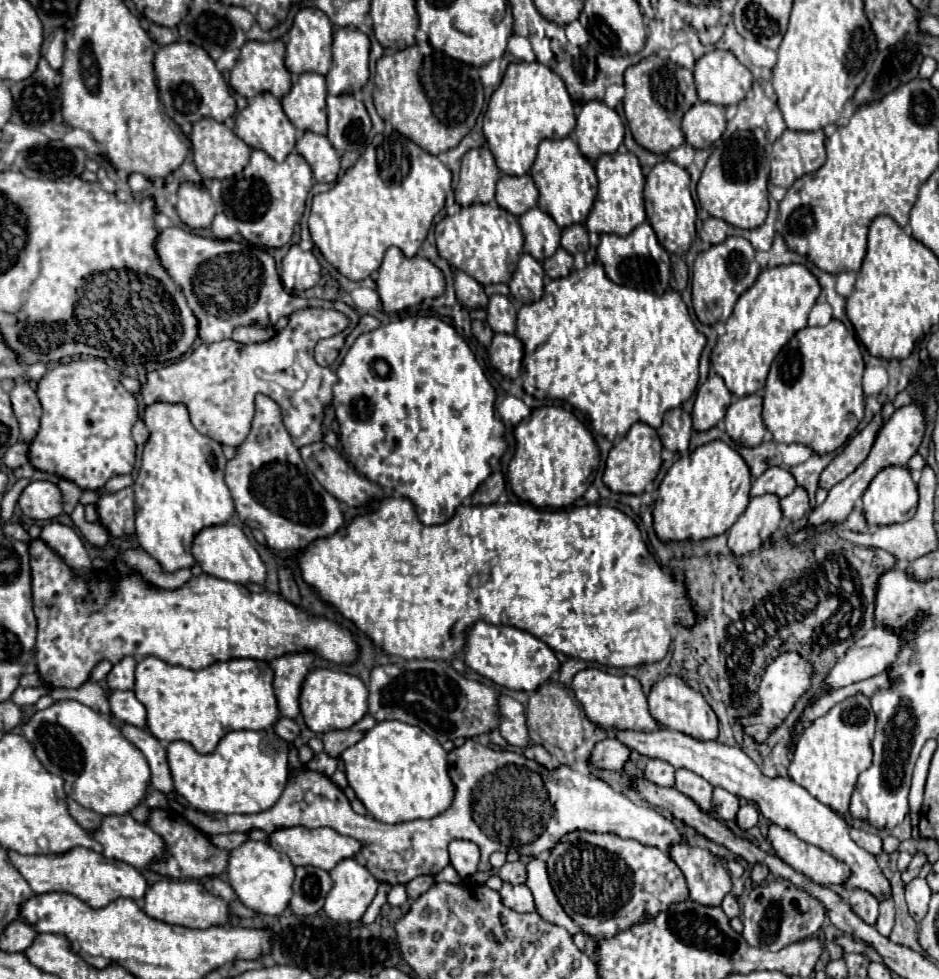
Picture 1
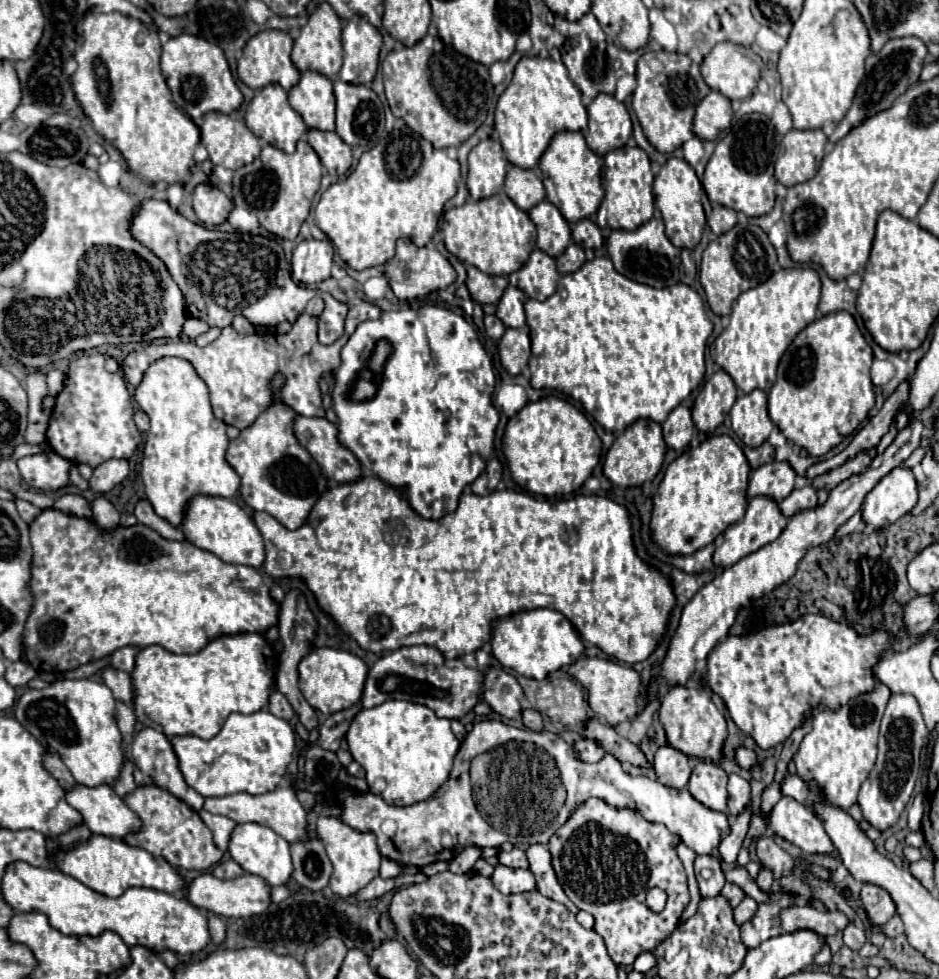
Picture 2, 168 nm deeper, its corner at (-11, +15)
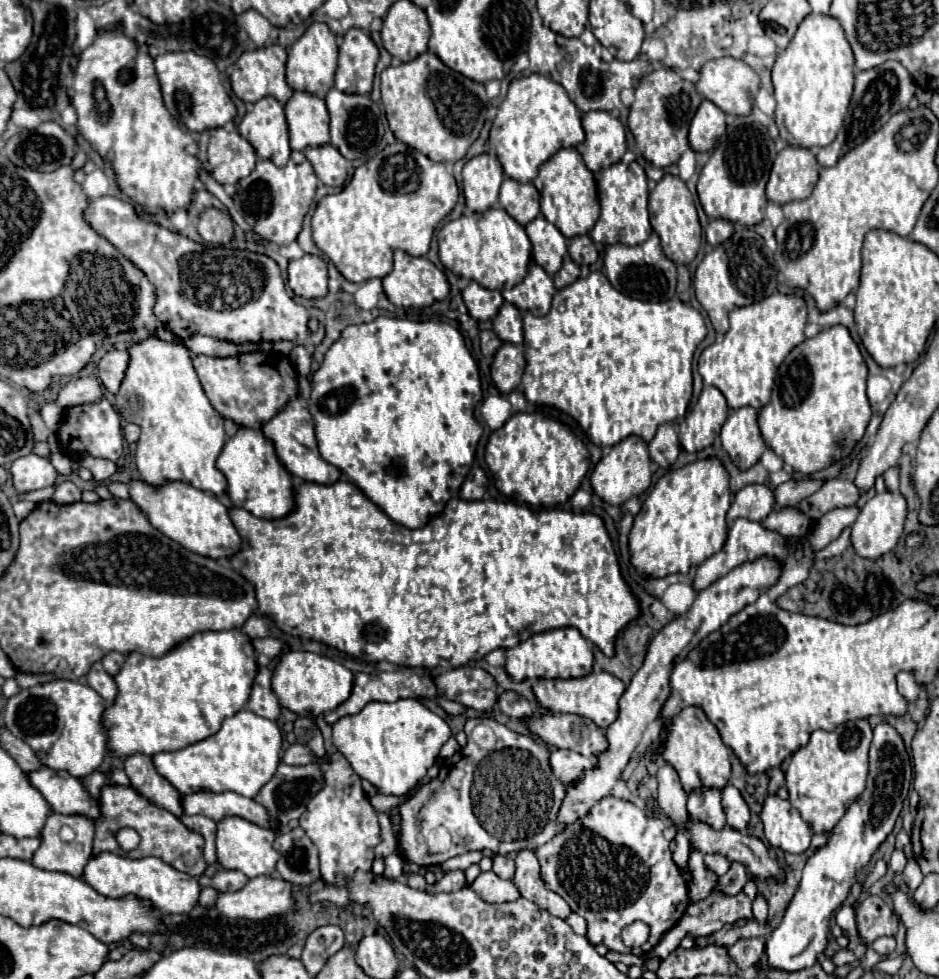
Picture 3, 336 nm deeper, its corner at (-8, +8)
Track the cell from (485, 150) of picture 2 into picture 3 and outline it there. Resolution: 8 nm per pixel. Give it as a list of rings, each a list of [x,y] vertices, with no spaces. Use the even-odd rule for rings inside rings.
[[[493,150],[471,158],[463,166],[463,194],[467,208],[473,212],[485,212],[495,206],[501,182],[503,168]]]

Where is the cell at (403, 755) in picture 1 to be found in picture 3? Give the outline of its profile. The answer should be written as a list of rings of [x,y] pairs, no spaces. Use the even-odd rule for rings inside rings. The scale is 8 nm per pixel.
[[[397,700],[397,702],[393,702],[393,704],[389,704],[389,702],[369,702],[359,714],[355,714],[355,716],[345,716],[345,718],[341,718],[337,724],[333,724],[333,744],[337,746],[337,750],[347,758],[347,762],[351,764],[351,768],[361,776],[361,778],[365,778],[365,780],[369,780],[375,788],[377,788],[377,792],[379,794],[391,794],[391,796],[405,796],[405,794],[409,794],[411,790],[415,790],[417,786],[419,786],[419,780],[427,774],[427,770],[437,762],[437,756],[439,756],[439,750],[441,750],[441,746],[447,742],[447,738],[451,736],[451,730],[449,730],[449,726],[447,726],[447,722],[443,720],[443,718],[439,718],[435,712],[431,712],[425,704],[421,704],[419,700]]]

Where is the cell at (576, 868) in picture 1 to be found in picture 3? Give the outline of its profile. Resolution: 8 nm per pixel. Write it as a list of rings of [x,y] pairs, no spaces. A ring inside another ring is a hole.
[[[603,798],[583,818],[573,824],[567,824],[563,832],[543,844],[543,848],[535,850],[541,864],[541,876],[547,888],[559,894],[575,914],[587,920],[587,940],[591,944],[603,944],[613,952],[647,954],[659,944],[663,934],[667,934],[683,916],[691,900],[687,882],[677,864],[673,862],[669,840],[663,836],[665,826],[667,820],[651,820],[647,812],[635,804],[629,804],[619,798]],[[635,920],[643,920],[645,924],[649,924],[651,936],[643,946],[627,948],[623,944],[621,932]]]

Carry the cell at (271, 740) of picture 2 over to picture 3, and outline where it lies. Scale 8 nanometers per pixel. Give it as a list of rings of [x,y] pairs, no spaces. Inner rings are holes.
[[[241,710],[223,720],[217,734],[191,744],[177,752],[159,752],[153,756],[155,768],[179,788],[183,796],[195,792],[237,792],[255,798],[263,784],[275,774],[283,752],[283,736],[275,722],[257,716],[251,710]]]

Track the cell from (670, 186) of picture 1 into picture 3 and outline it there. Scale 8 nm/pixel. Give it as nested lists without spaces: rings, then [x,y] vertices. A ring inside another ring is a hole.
[[[665,174],[657,182],[657,186],[649,192],[649,216],[651,216],[653,230],[661,238],[665,256],[669,260],[673,260],[675,264],[689,264],[697,256],[697,250],[699,250],[701,224],[699,224],[693,196],[691,196],[687,184],[679,176]]]

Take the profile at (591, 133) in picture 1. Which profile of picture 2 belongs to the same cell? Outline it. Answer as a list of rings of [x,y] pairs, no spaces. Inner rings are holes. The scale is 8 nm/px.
[[[598,95],[588,105],[588,129],[584,139],[588,147],[604,157],[610,149],[618,149],[626,145],[632,135],[630,115],[624,103],[616,101],[614,95]]]

